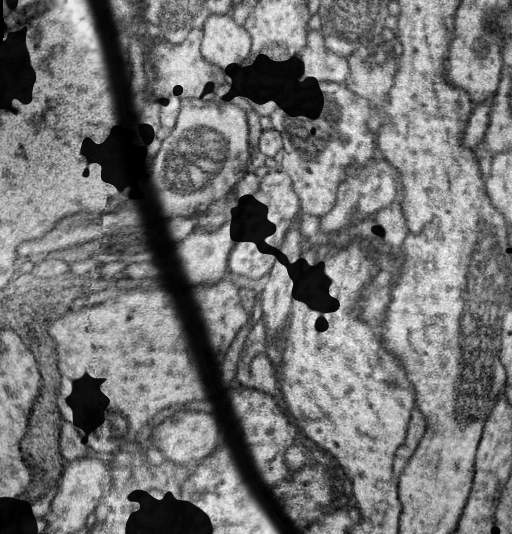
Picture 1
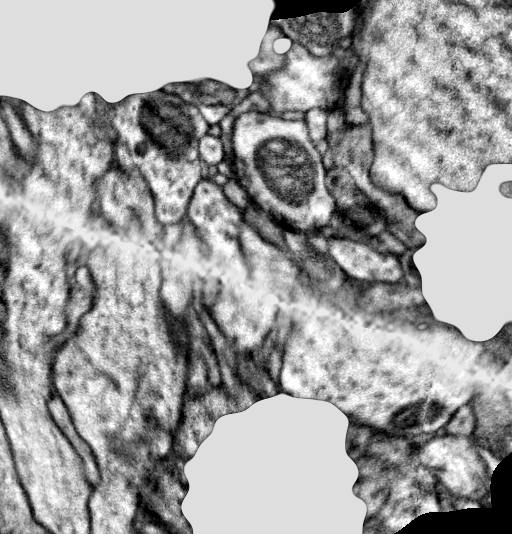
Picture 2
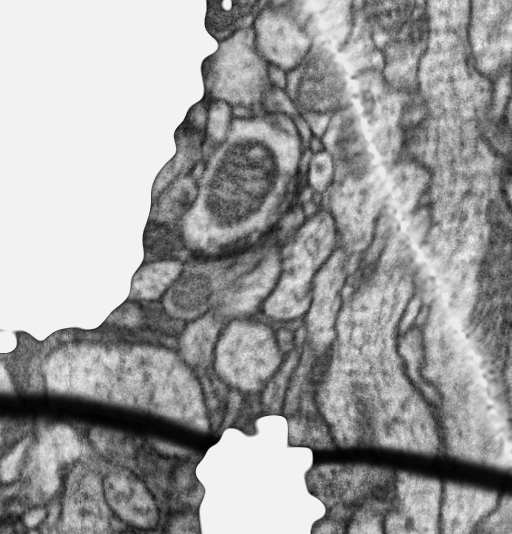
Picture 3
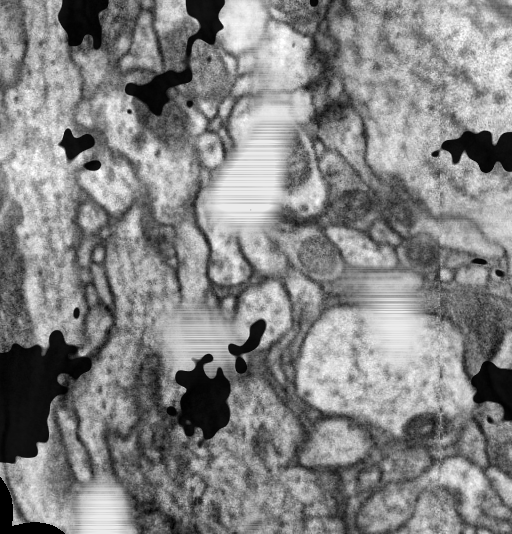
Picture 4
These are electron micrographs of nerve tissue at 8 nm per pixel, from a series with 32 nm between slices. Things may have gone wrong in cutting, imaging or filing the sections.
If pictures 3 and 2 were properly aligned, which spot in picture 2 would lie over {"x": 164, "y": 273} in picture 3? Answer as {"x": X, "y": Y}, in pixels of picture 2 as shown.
{"x": 343, "y": 251}

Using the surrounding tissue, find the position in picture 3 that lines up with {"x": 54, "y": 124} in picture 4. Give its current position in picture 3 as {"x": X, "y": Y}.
{"x": 448, "y": 117}

